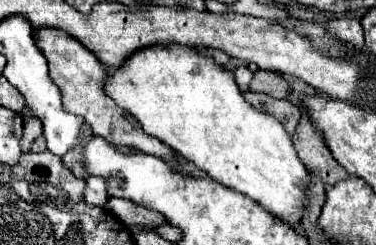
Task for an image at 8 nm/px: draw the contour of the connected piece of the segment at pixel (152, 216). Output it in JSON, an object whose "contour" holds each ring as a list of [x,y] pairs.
{"contour":[[[109,199],[107,209],[115,213],[125,225],[147,225],[147,227],[159,227],[165,225],[165,217],[153,209],[145,209],[143,205],[137,205],[129,199]]]}

